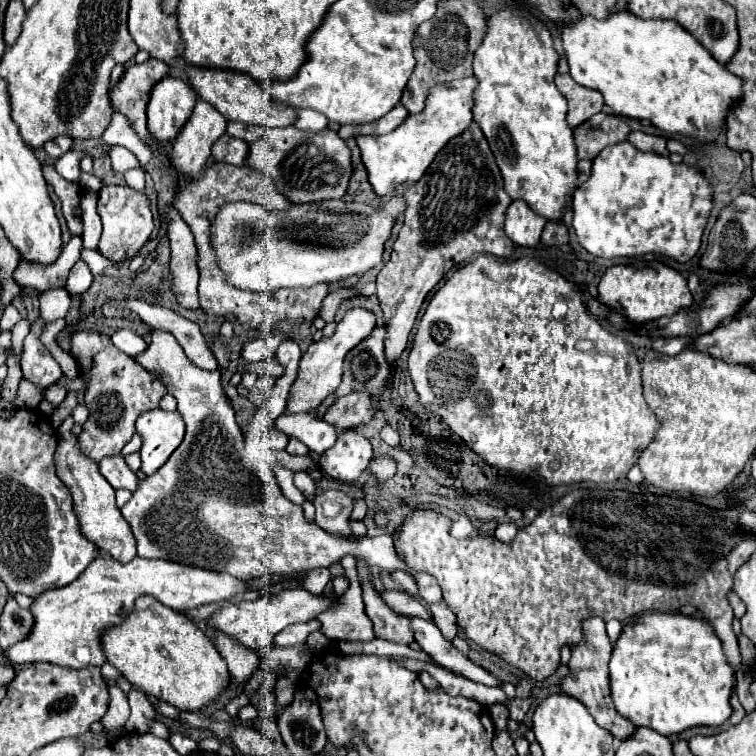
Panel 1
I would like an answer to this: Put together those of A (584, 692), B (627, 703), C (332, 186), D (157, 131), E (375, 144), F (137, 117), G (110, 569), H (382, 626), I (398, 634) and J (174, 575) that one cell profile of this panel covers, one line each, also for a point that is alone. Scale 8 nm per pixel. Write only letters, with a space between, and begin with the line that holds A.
A
B
C
D
E
F
G J
H I

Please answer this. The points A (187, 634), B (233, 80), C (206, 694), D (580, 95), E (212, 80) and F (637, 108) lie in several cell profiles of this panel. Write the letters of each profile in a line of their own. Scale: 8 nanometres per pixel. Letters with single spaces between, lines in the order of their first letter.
A C
B E
D
F

